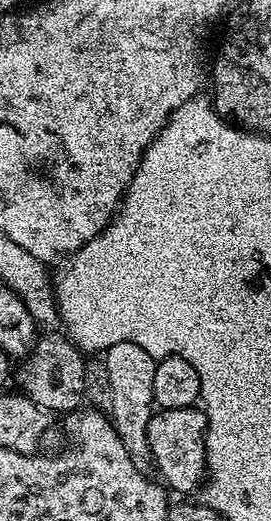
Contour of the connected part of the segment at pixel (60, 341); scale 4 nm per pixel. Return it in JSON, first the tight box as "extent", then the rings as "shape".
{"extent":[19,334,87,416],"shape":[[[51,334],[48,338],[40,337],[26,359],[23,371],[19,374],[22,393],[33,404],[48,412],[66,416],[72,410],[84,405],[83,393],[87,390],[87,366],[83,363],[84,351],[71,343],[70,338]]]}

